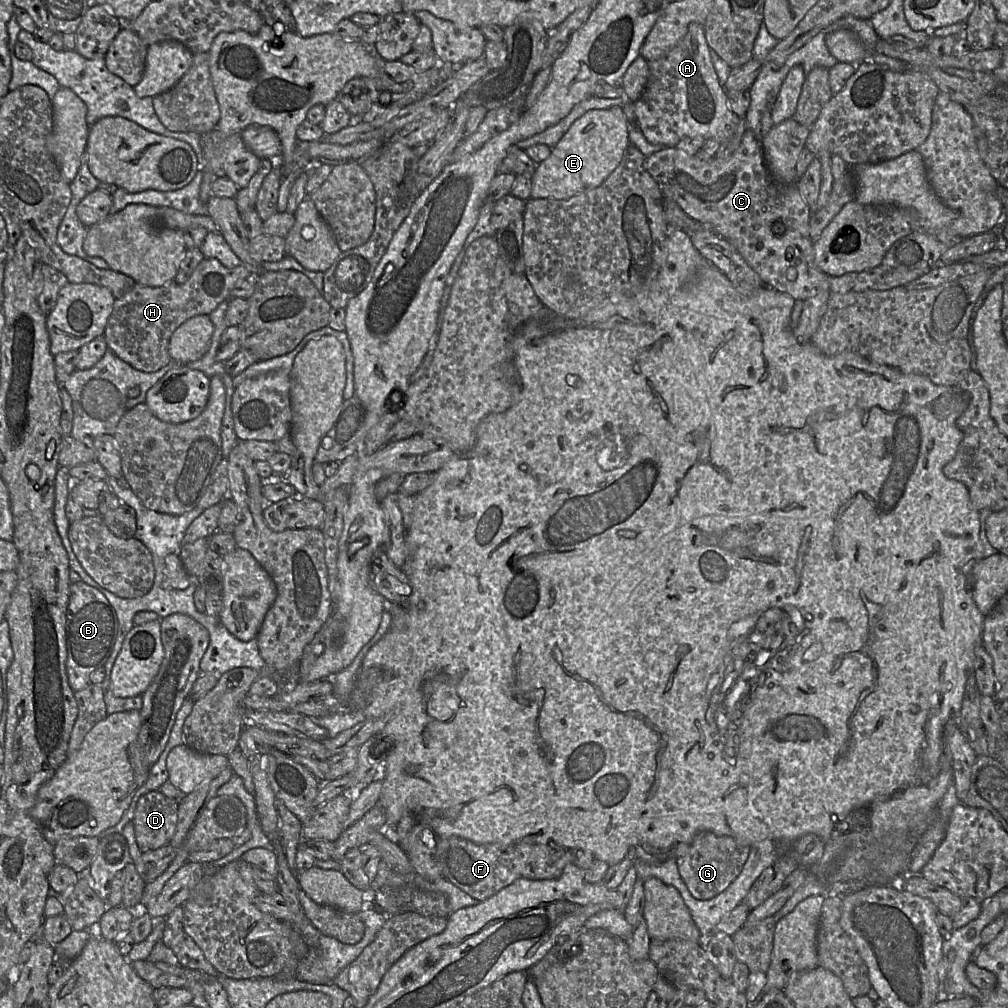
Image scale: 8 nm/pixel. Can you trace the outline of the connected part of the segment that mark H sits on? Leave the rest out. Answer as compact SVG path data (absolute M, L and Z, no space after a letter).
M205 257L182 284L174 280L158 287L135 283L129 292L114 301L103 333L107 347L133 368L155 372L171 361L169 341L182 323L196 315L209 315L221 302L230 298L237 281L253 276L243 264L227 268L217 259Z

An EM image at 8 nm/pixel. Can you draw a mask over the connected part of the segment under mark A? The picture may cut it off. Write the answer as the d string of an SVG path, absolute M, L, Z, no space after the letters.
M692 22L686 35L675 47L661 58L648 62L648 81L642 95L634 103L634 108L637 125L650 143L675 147L683 138L695 136L723 142L735 133L740 118L728 105L726 90L719 84L709 52L703 25Z

